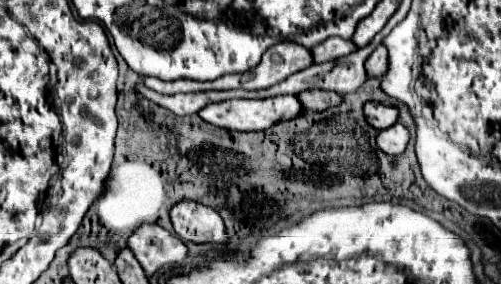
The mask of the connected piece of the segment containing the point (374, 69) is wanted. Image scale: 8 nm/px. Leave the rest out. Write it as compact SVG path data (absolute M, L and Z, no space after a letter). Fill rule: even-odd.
M378 45L376 51L366 61L368 77L382 77L388 71L388 49L384 45Z

